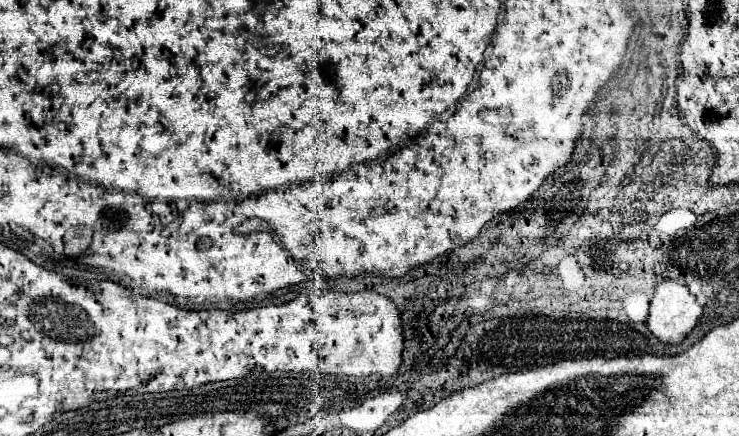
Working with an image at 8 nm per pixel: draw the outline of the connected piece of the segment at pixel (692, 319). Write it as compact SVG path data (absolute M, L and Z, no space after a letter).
M664 280L650 302L648 328L664 344L682 344L700 322L704 310L684 284Z

